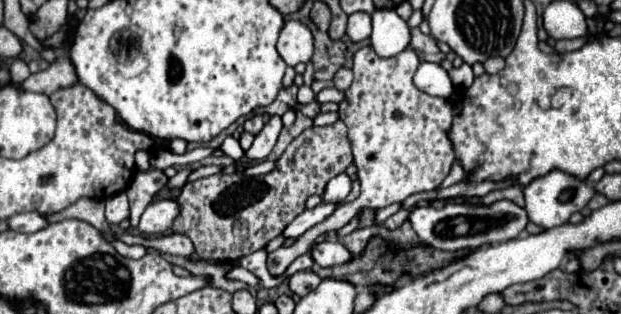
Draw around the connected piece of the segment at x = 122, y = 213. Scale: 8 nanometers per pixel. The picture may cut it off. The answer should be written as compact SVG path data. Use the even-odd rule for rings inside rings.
M119 192L117 196L107 198L107 202L105 202L105 216L107 216L107 222L111 226L117 226L119 222L129 218L129 202L127 202L125 192Z

